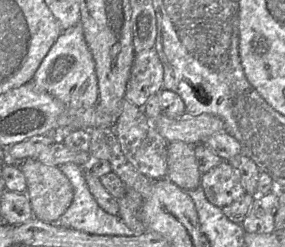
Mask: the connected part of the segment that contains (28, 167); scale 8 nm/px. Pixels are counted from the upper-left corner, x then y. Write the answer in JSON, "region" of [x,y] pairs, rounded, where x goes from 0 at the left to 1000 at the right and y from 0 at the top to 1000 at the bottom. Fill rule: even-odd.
{"region":[[[126,644],[60,656],[95,737],[116,874],[193,903],[256,814],[260,777],[242,725],[196,672],[158,668]]]}

